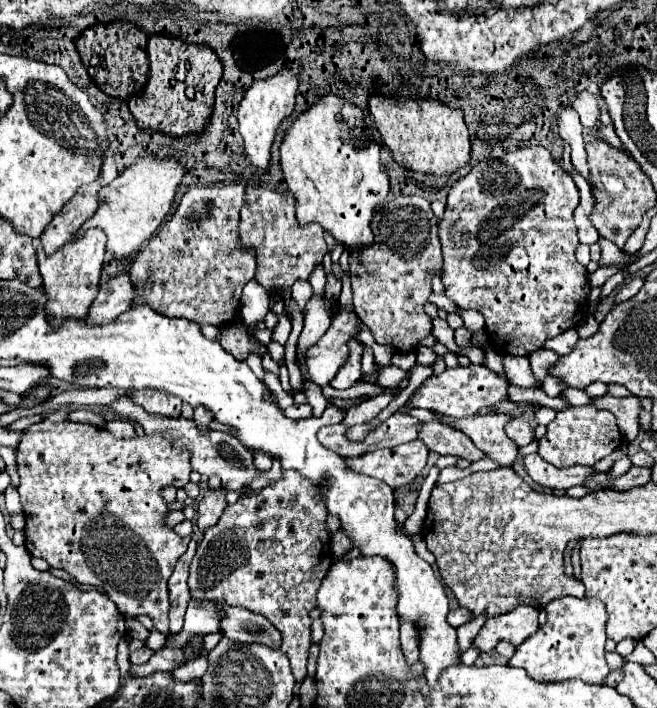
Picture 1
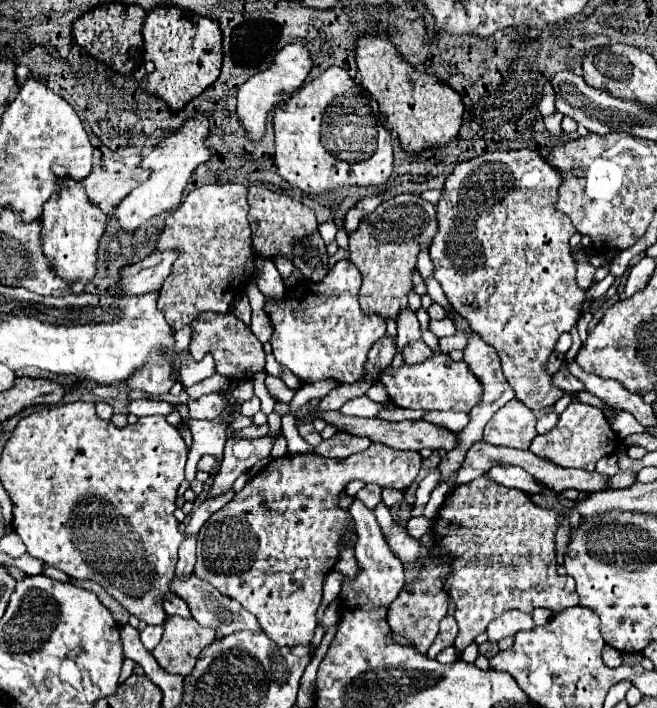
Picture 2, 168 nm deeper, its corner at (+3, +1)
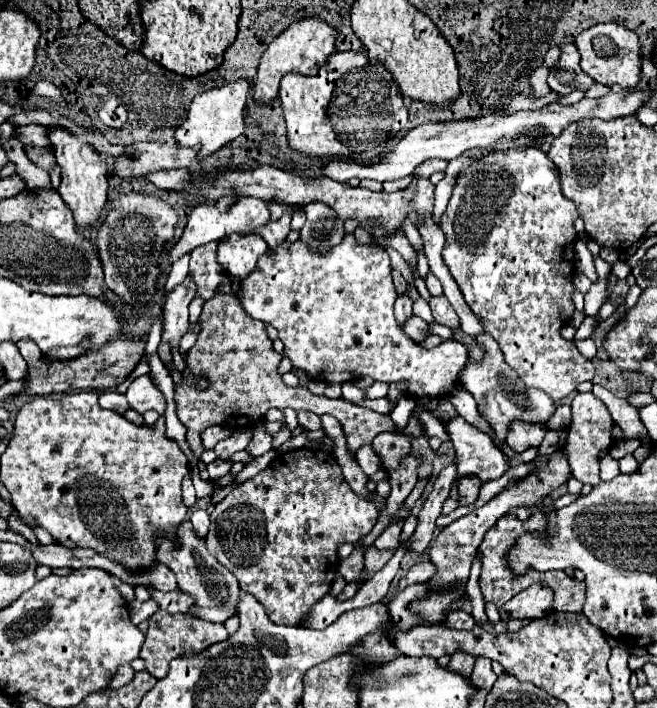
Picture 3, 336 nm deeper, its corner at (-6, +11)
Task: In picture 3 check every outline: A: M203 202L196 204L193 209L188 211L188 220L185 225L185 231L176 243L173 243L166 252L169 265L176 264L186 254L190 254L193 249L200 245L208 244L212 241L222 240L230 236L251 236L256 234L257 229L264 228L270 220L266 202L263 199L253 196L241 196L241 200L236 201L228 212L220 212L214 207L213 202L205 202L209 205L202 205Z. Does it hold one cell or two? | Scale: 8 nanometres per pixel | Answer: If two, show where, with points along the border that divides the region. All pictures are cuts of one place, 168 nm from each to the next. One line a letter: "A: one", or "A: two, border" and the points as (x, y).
A: one

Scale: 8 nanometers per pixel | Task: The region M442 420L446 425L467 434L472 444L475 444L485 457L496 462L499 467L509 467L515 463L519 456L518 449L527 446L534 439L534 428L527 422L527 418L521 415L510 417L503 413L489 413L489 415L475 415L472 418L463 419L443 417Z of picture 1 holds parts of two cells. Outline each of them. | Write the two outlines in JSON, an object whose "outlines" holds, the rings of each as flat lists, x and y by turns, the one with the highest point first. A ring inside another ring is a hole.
{"outlines":[[[503,413,475,415,472,418,443,417,446,425,460,430,472,440,476,448,499,467,509,467,519,456,518,446,505,432,511,417]],[[521,415,509,419,509,423,505,426,505,432,511,440,514,440,518,449,527,446,534,439,534,428,527,422,527,418]]]}

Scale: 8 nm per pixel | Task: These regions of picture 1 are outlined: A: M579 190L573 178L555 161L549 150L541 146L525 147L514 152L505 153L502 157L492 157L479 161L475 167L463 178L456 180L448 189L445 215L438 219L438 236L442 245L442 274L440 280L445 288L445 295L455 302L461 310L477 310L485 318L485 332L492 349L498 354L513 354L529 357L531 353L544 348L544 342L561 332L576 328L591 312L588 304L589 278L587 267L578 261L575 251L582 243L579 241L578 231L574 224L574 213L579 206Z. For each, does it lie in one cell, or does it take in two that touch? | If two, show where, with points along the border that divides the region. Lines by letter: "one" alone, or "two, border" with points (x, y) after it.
A: one

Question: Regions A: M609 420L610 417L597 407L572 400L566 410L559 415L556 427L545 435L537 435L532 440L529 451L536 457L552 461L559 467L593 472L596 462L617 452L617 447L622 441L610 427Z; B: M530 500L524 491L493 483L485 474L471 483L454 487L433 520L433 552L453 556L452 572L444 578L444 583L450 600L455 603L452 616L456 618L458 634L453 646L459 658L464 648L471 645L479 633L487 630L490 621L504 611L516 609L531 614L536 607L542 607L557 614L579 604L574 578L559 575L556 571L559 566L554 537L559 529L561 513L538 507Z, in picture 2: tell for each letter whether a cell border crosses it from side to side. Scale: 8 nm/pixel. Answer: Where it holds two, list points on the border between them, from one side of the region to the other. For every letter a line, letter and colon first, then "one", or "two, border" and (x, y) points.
A: one
B: one

